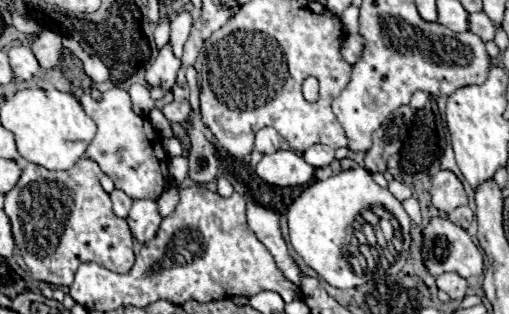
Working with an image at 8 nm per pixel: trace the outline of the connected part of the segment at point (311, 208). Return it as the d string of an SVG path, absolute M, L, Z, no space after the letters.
M348 168L328 180L318 180L314 184L310 184L292 202L292 206L288 208L288 228L290 228L290 242L296 250L296 254L334 288L354 288L354 286L364 284L366 280L358 278L348 262L350 260L348 244L352 240L354 218L360 214L360 210L376 206L376 204L384 206L388 212L392 212L392 216L398 220L401 226L402 254L391 267L393 270L398 270L395 265L404 263L402 257L408 254L410 249L412 222L408 214L404 212L402 204L386 188L380 188L372 180L370 172L364 168Z

